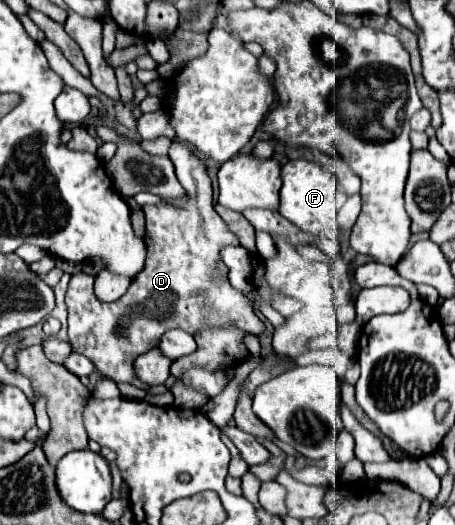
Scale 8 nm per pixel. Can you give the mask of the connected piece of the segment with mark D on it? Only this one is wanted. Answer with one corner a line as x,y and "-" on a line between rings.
180,141
172,143
168,157
176,167
188,199
184,203
166,201
162,205
142,207
146,215
146,265
134,277
126,295
112,303
100,301
94,295
94,277
86,273
72,275
66,291
68,341
72,351
86,355
104,377
142,389
146,385
136,379
132,363
138,355
156,347
170,329
182,329
190,335
206,327
238,327
256,335
264,331
248,299
232,287
228,277
218,273
222,247
240,243
212,207
212,183
206,167

